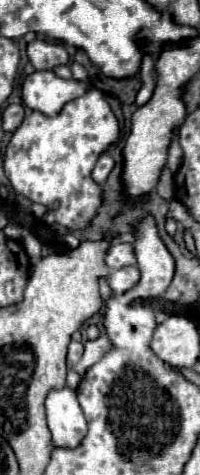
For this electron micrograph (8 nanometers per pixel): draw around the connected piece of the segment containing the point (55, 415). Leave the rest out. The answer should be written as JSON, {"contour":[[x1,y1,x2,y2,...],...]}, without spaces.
{"contour":[[71,388,53,390,47,400,47,422,57,448,75,448,87,434,87,422]]}

